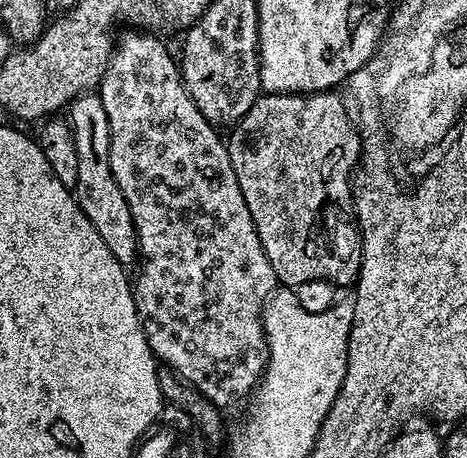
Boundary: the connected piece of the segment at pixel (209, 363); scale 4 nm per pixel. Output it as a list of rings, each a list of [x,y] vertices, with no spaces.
[[[132,28],[115,39],[112,59],[108,62],[106,72],[102,76],[98,93],[102,100],[102,108],[106,108],[106,120],[110,120],[110,170],[118,188],[122,188],[122,196],[126,196],[126,204],[130,208],[130,216],[136,229],[136,244],[138,247],[138,267],[140,271],[134,274],[132,295],[138,308],[138,316],[142,328],[146,332],[146,340],[150,344],[152,354],[157,363],[171,369],[183,381],[197,389],[202,396],[210,400],[221,411],[227,411],[227,406],[236,406],[247,399],[260,384],[264,369],[268,363],[268,345],[264,335],[264,305],[271,298],[273,290],[277,289],[276,273],[262,248],[262,240],[258,240],[258,232],[254,220],[250,216],[250,208],[246,208],[246,200],[242,196],[242,188],[238,188],[238,176],[234,176],[234,164],[230,164],[228,147],[225,139],[219,138],[217,127],[198,112],[194,100],[184,87],[180,77],[180,68],[174,54],[171,54],[157,35],[152,32],[141,32]]]

